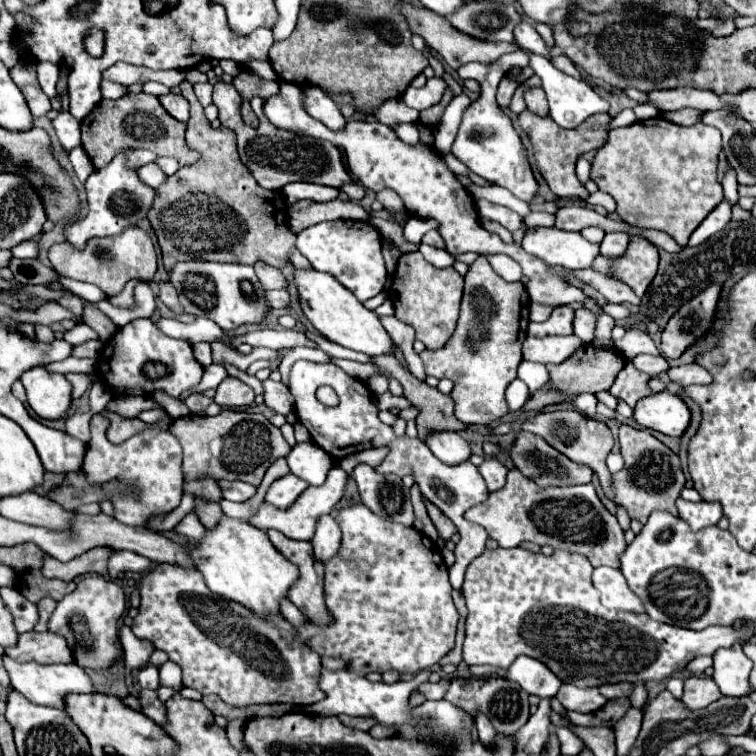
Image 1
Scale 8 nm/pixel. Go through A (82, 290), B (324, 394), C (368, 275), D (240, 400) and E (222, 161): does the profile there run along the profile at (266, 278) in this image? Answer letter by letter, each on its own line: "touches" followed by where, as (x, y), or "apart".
A: apart
B: apart
C: apart
D: apart
E: touches (267, 263)

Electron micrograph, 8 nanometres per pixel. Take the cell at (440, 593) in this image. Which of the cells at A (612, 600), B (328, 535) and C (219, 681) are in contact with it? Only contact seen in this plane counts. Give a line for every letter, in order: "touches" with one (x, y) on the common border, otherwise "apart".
A: apart
B: touches (340, 541)
C: touches (307, 643)

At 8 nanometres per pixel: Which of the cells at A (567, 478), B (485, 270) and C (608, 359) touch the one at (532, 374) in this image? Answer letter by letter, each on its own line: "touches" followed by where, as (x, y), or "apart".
A: apart
B: touches (517, 368)
C: touches (550, 378)

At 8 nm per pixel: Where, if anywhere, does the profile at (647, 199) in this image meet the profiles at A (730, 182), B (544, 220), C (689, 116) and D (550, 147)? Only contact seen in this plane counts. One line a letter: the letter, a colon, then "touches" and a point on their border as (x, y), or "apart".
A: touches (722, 189)
B: apart
C: touches (678, 124)
D: touches (606, 141)

